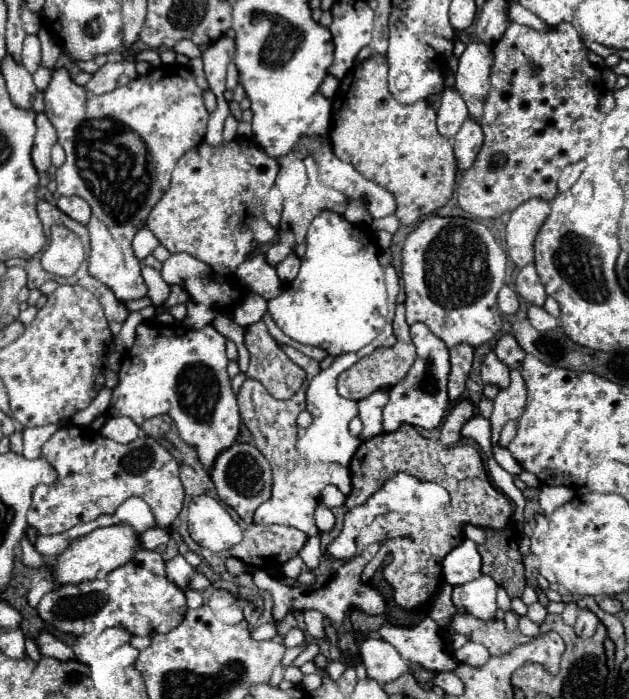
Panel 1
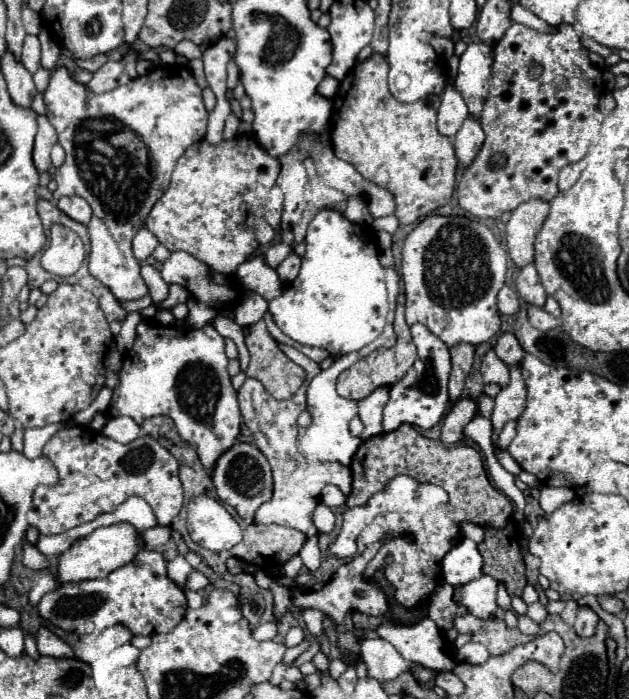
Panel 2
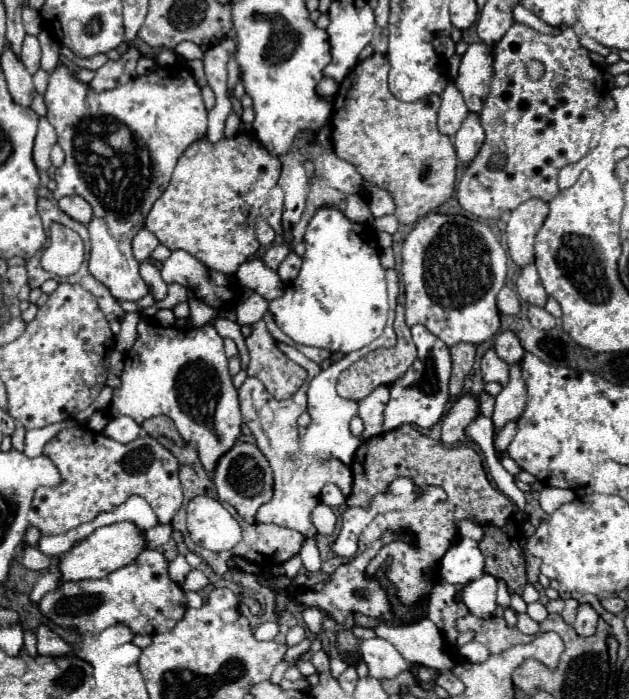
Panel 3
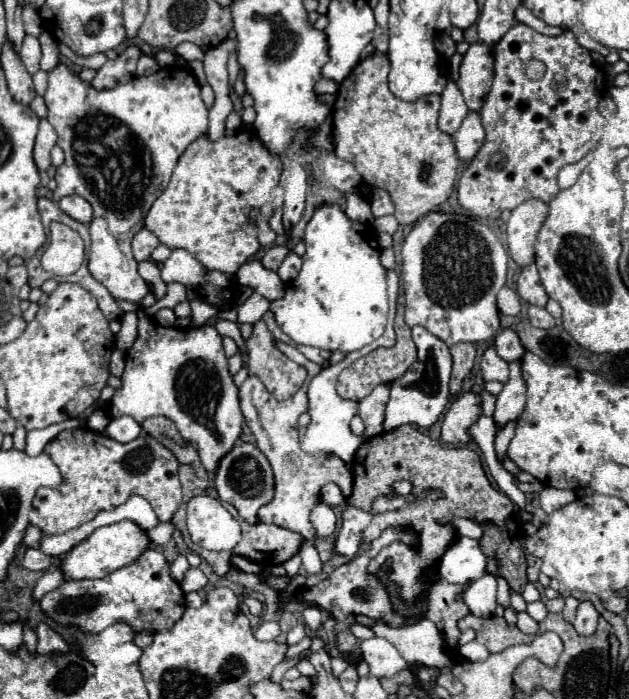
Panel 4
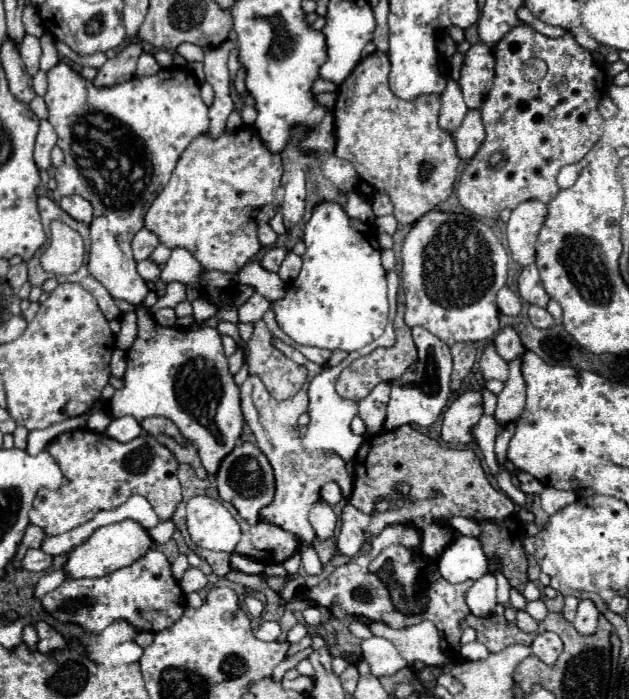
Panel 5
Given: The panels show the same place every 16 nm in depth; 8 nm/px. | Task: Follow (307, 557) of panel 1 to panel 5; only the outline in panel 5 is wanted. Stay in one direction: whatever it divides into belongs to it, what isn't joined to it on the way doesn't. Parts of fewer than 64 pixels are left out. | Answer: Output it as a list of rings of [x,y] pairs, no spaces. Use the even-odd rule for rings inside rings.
[[[304,544],[300,556],[302,556],[302,566],[304,566],[306,574],[318,574],[322,570],[322,562],[312,544]]]

